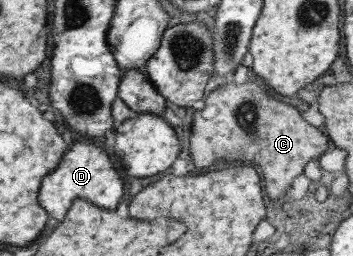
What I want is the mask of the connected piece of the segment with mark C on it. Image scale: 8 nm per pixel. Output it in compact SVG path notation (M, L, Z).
M227 78L224 86L218 86L206 99L200 110L194 110L191 118L191 130L189 133L189 156L194 168L210 169L214 163L222 161L238 161L236 164L249 164L262 170L264 191L270 201L277 201L288 191L292 179L313 159L326 151L327 137L316 127L305 122L300 112L290 104L274 103L274 99L266 93L266 85L258 78L256 81L246 80L242 84L234 84L231 78Z

